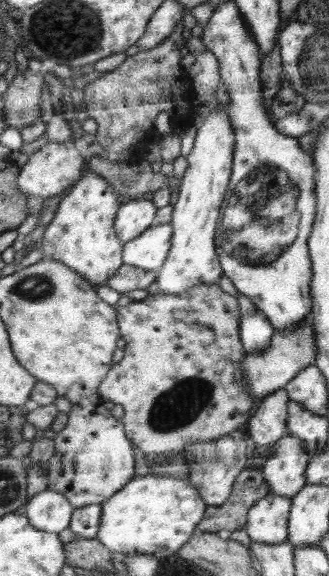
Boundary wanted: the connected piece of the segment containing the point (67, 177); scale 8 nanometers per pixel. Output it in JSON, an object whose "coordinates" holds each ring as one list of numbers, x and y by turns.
{"coordinates":[[73,139,66,142,49,142,28,157,22,166,21,175,17,177,17,188,31,197,51,198,68,190,83,172,85,158,76,148]]}

